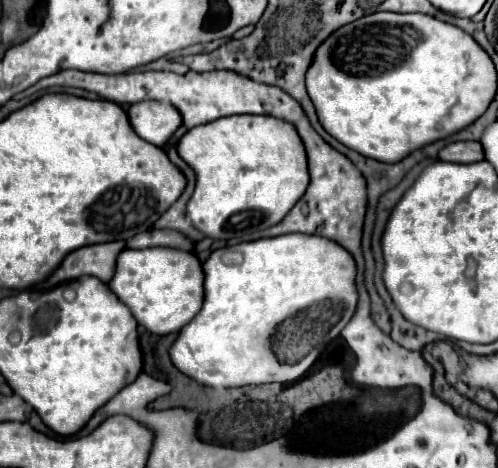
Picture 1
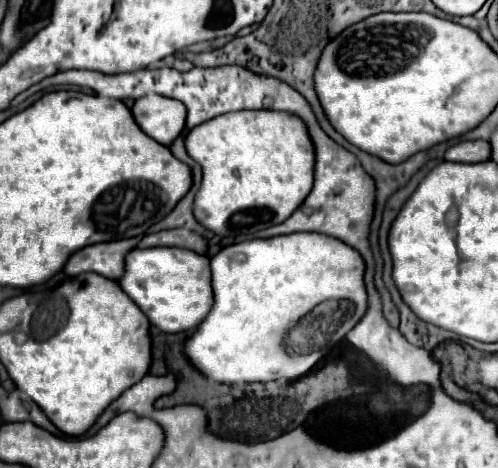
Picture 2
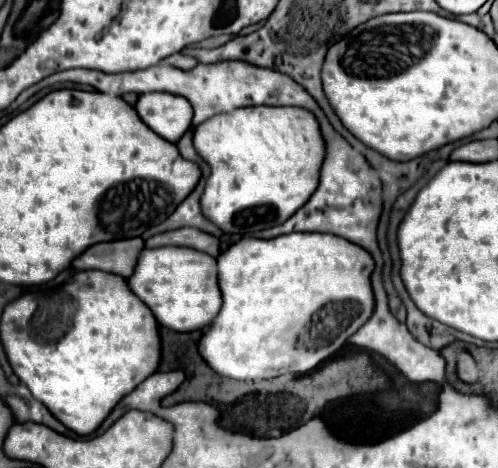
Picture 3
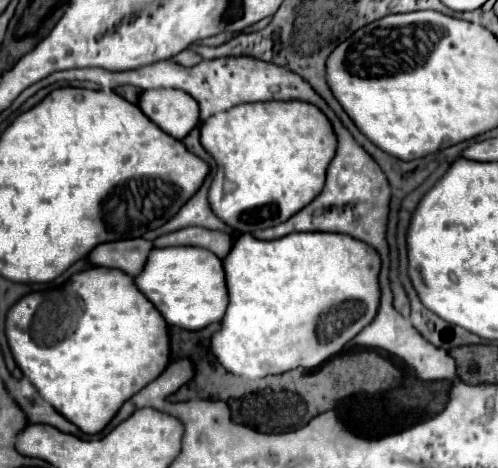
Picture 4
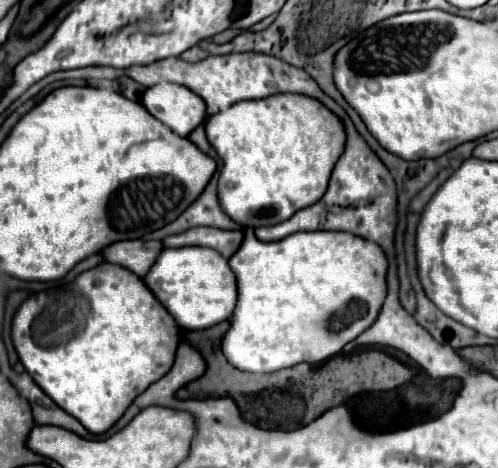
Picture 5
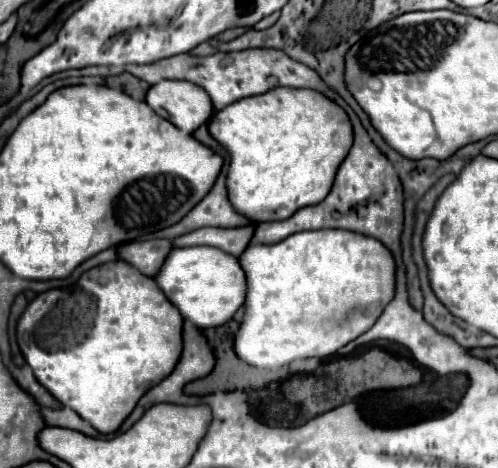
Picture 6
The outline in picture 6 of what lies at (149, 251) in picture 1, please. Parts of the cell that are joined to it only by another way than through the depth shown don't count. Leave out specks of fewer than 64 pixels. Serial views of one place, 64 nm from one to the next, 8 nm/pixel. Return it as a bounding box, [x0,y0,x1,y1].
[156,248,244,328]

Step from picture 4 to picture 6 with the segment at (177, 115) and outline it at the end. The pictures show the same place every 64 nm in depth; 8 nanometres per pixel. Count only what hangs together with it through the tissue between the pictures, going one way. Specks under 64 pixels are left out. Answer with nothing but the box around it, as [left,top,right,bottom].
[146,80,212,134]

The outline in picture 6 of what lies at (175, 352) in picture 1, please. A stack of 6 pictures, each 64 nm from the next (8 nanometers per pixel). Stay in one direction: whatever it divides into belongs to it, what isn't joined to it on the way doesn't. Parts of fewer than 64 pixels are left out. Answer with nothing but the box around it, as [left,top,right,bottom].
[234,230,396,368]

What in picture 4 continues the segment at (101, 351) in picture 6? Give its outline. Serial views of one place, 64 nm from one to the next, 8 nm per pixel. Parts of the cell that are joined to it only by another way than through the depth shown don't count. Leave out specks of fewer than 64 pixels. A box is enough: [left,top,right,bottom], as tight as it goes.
[6,266,170,434]

